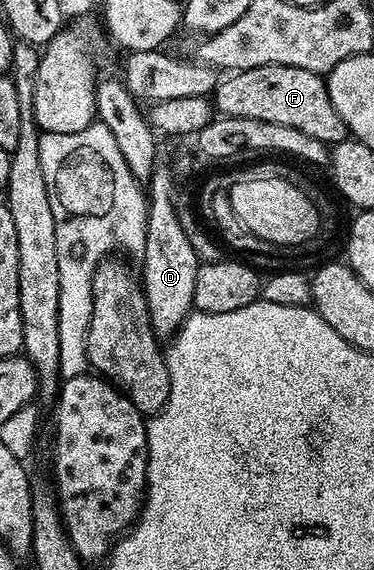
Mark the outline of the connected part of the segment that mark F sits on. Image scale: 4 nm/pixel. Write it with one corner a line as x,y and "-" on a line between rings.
258,66
232,73
216,86
213,106
220,115
228,118
245,116
253,120
269,120
269,124
285,124
285,128
297,128
305,132
305,136
313,136
313,140
328,144
343,142
349,137
345,120
338,115
329,98
324,75
305,68

